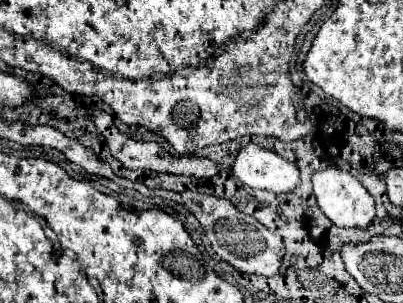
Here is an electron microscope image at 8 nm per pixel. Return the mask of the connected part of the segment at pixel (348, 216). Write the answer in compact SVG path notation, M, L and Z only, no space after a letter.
M336 165L314 171L312 185L314 185L314 195L318 199L318 207L338 227L368 227L372 217L376 215L372 195L362 187L362 183L356 177L352 177L348 171Z

